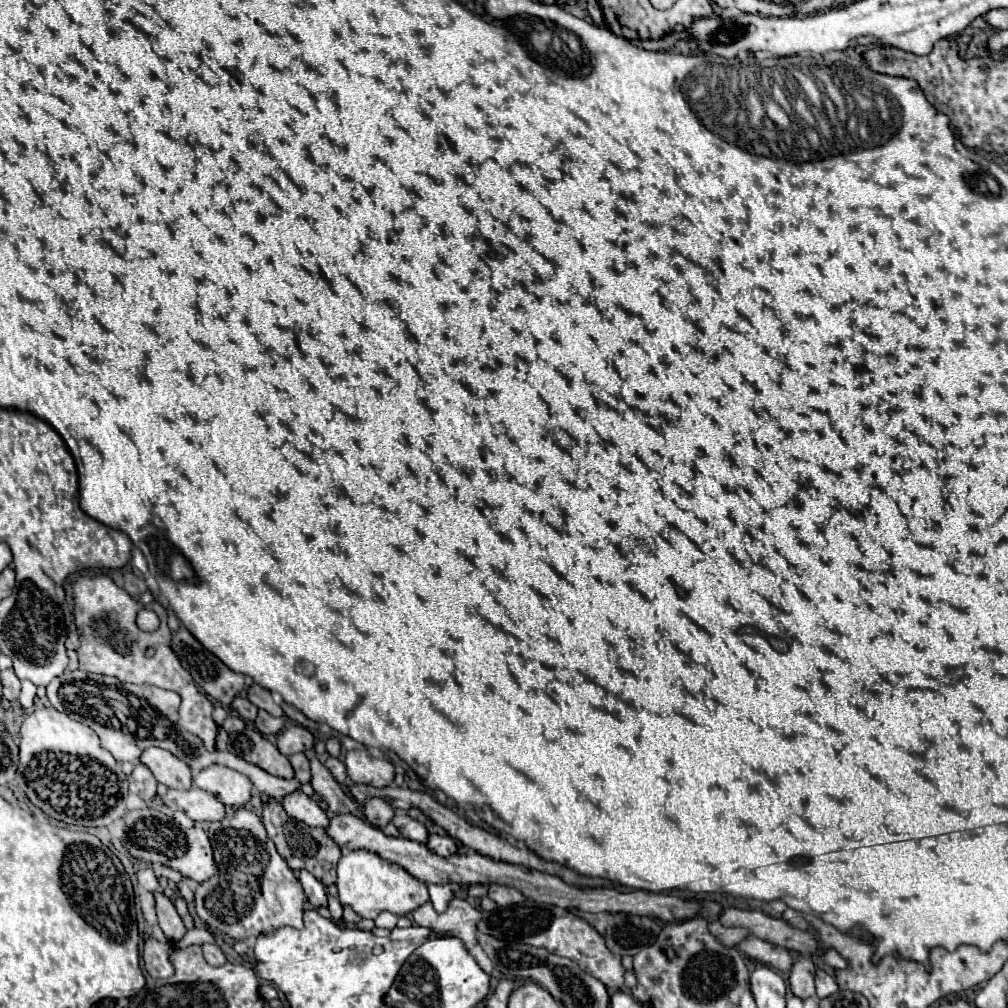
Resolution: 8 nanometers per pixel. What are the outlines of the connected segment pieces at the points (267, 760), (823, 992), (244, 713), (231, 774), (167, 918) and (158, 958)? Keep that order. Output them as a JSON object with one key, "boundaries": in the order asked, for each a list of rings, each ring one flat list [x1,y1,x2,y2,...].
{"boundaries":[[[245,728,243,732,229,734,229,752,263,768,273,776,293,778,293,768,289,764,289,758,283,756,273,742,265,740,259,734,259,730]],[[817,970,815,972,815,992,817,992,817,998,827,998,831,994,837,992,837,984,835,984,835,978,825,972,825,970]],[[237,696,231,702,231,710,235,710,243,720,255,720,257,718,257,708,245,696]],[[219,764,201,770,193,778,193,784,205,792,215,794,225,806,245,806,253,792,253,784,247,780,247,776]],[[153,892,155,894,155,910,157,910,157,918,159,918,159,926,165,932,165,936,169,940,179,940,183,938,183,934,187,932,187,928,183,926,181,916,177,914,173,902,163,894,163,892]],[[147,938,143,946,143,964,153,978,171,978,173,964,169,960,171,944,161,944,155,938]]]}

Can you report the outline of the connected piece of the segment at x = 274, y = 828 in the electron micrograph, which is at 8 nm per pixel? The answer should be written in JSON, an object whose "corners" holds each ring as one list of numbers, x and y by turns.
{"corners":[[271,798,267,804,263,804,261,820,267,830,267,836,275,842,277,852,285,858,285,862,289,864,291,870,295,870,295,872,307,870,325,886,335,884,335,880,337,880,335,868,341,858,341,848,335,844,335,840,331,840,331,836,327,836,325,828,311,828,311,826,287,816,283,802,275,800,275,798]]}

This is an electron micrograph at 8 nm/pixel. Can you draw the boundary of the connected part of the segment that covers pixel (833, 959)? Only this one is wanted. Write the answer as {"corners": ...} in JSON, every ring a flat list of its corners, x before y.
{"corners":[[835,950,821,952,821,958,823,958,823,962,825,962,829,968,845,968,845,966,847,966,847,962,845,962]]}

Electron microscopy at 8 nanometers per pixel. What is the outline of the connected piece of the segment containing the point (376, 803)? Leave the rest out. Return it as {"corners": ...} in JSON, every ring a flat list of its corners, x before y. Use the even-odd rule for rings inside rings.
{"corners":[[369,798,363,806,363,816,377,828,385,828,393,818,393,808,383,798]]}

